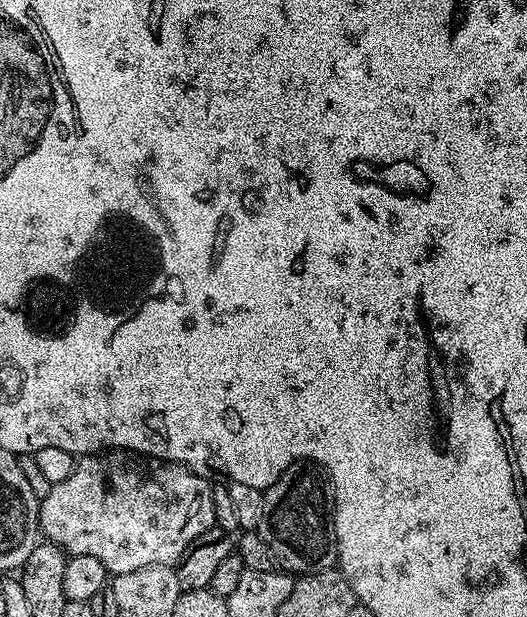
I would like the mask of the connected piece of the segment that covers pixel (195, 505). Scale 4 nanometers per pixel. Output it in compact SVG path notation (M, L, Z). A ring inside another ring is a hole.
M108 449L103 453L97 453L94 455L85 455L79 460L74 469L74 473L70 473L70 477L66 477L66 481L58 481L52 485L50 493L46 493L46 497L40 500L40 530L42 532L43 538L50 543L57 543L61 549L66 552L69 556L73 555L85 555L86 557L95 557L97 561L102 561L102 565L106 565L109 576L121 575L122 573L134 573L134 569L146 569L146 565L166 565L171 567L179 563L180 558L186 554L188 548L196 542L197 539L202 538L208 531L213 530L216 527L216 518L214 517L214 501L212 500L212 483L209 482L205 476L196 475L189 467L182 467L178 463L169 463L163 459L149 459L143 455L138 455L135 453L125 453L119 449Z

